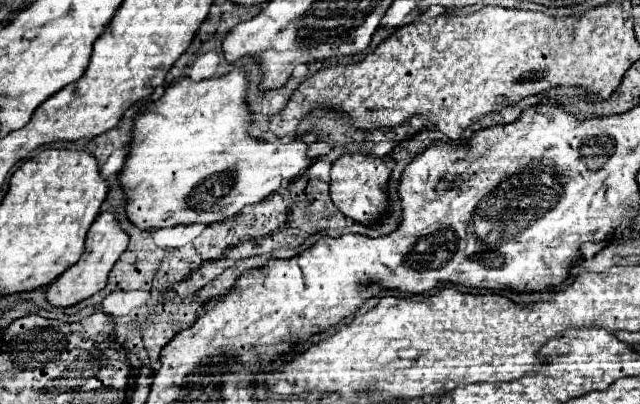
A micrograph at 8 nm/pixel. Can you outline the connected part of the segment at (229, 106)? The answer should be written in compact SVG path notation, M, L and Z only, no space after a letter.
M234 70L222 78L210 78L210 80L200 80L200 82L194 82L194 80L180 80L178 84L166 88L164 96L160 100L150 100L142 106L142 110L136 114L136 122L134 122L134 128L132 128L132 142L130 142L130 152L128 152L128 158L120 170L120 176L118 176L118 182L120 182L120 188L124 192L124 198L126 198L126 216L128 220L138 226L138 228L144 228L144 230L160 230L160 228L170 228L170 226L178 226L178 224L216 224L228 216L234 216L234 214L240 214L244 206L250 206L250 204L258 204L262 202L266 196L274 194L282 180L286 178L292 178L292 176L298 176L302 172L308 170L310 166L310 160L308 160L308 144L304 140L274 140L274 142L262 142L262 140L256 140L250 136L250 126L252 126L252 116L248 112L248 106L244 104L244 96L246 96L246 88L248 88L248 82L246 82L246 74L242 70Z

